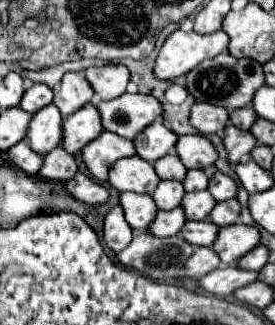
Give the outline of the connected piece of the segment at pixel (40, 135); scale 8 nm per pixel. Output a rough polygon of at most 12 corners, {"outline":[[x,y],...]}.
{"outline":[[53,103],[31,117],[31,149],[45,155],[63,137],[59,109]]}

